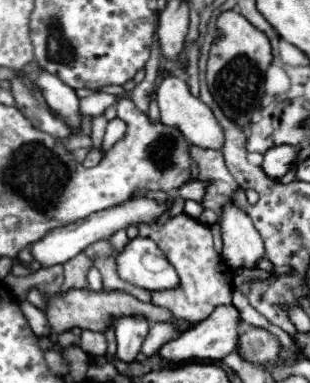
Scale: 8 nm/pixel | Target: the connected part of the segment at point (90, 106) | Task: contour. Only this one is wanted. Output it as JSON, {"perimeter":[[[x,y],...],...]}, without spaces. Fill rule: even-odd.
{"perimeter":[[[79,89],[76,90],[76,94],[79,97],[79,109],[82,116],[97,117],[115,103],[115,95],[103,93],[101,90]]]}

